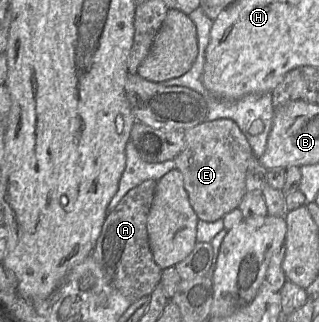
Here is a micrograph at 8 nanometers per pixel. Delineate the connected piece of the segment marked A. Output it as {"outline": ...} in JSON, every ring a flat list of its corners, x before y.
{"outline":[[148,179,124,195,114,210,108,213,91,255,100,265,106,280,131,302,151,295,163,271,155,262,147,231,156,184,157,181]]}

